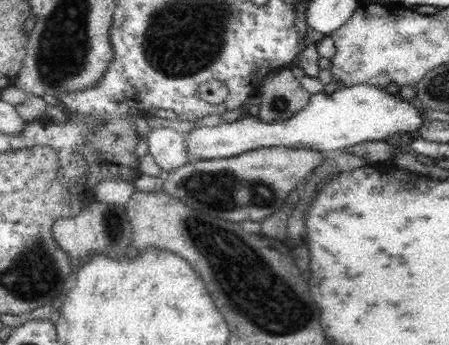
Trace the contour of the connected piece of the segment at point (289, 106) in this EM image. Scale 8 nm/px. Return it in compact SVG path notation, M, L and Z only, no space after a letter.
M291 66L270 72L259 90L261 104L256 115L258 122L273 124L293 118L308 105L312 92L304 90L294 78Z

